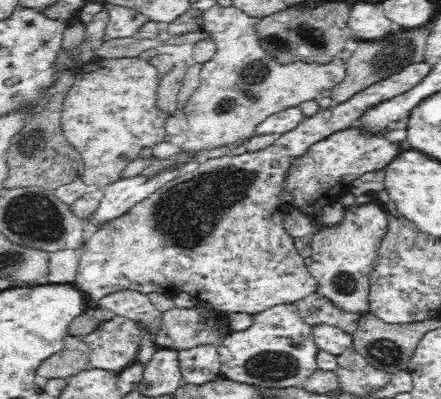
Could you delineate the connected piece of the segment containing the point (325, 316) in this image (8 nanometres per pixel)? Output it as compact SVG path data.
M313 293L294 303L300 309L301 316L309 326L329 325L353 335L363 315L343 313L331 306L327 299L318 293Z

